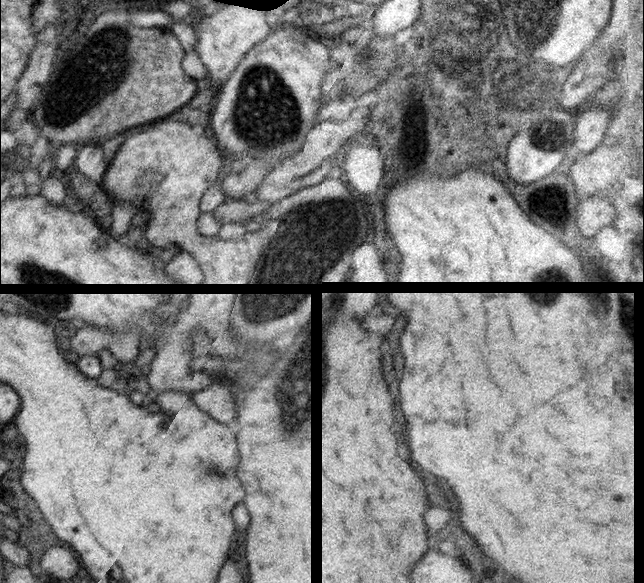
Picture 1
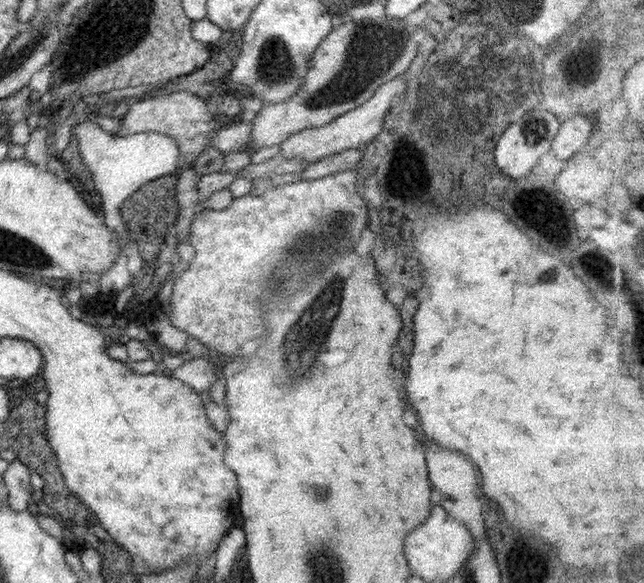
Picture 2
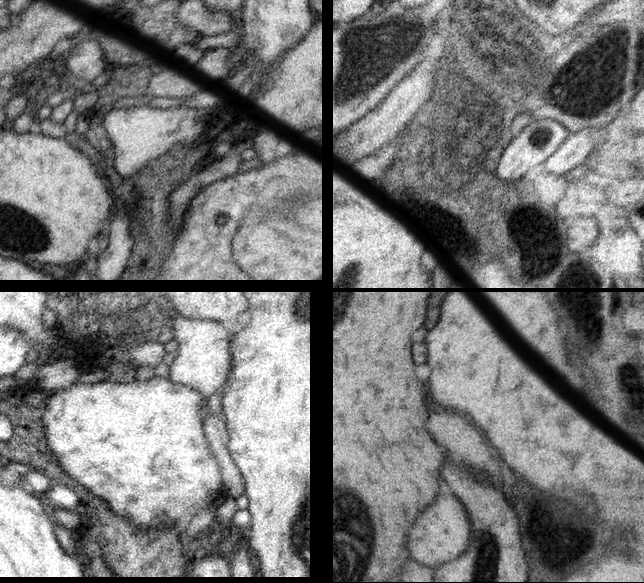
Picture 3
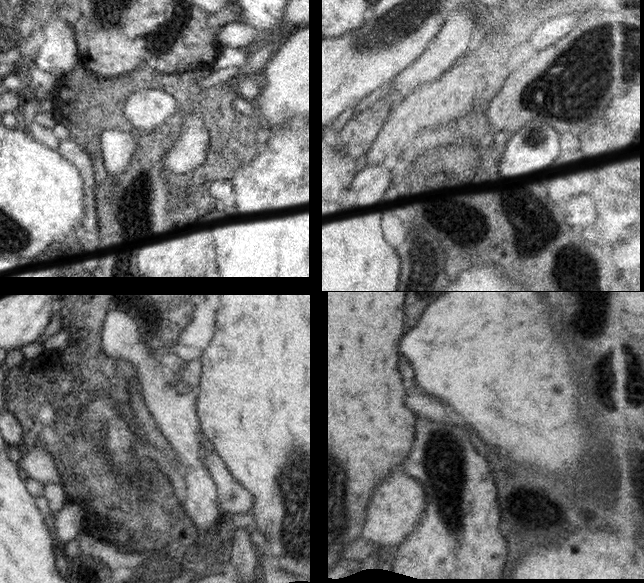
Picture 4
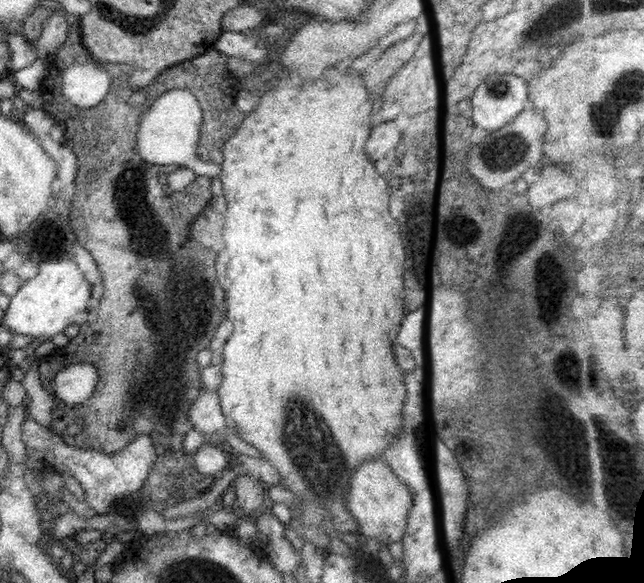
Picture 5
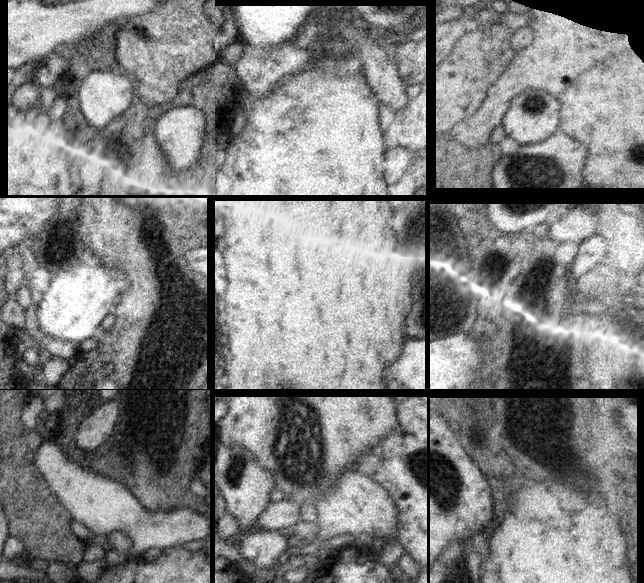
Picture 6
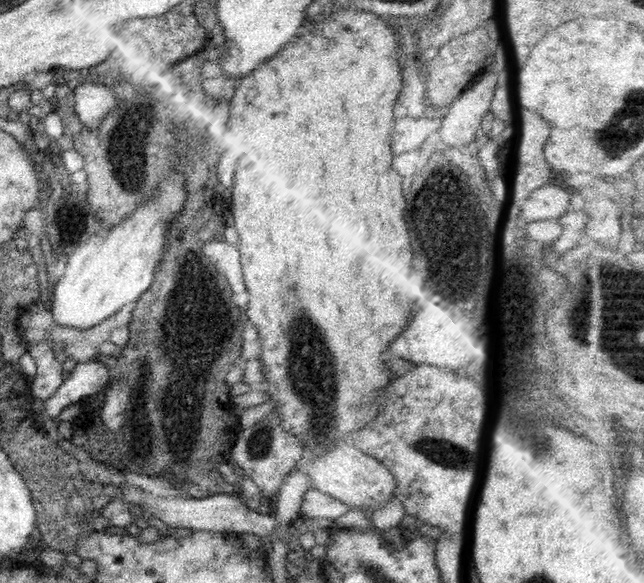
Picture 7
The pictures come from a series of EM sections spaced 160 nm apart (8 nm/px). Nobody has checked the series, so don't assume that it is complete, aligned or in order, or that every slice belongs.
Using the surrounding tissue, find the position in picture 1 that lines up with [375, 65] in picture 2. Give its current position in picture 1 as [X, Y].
[377, 67]

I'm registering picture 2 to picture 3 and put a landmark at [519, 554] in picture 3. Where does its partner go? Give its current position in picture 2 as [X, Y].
[495, 555]

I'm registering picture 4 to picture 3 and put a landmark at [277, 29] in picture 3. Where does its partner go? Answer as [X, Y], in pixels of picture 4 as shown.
[270, 32]

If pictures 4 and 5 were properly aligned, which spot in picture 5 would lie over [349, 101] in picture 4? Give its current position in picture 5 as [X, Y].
[341, 72]

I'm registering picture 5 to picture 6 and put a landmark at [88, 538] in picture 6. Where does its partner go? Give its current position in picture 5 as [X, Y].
[91, 508]

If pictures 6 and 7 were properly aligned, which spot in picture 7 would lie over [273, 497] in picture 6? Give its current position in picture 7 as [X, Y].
[296, 485]

